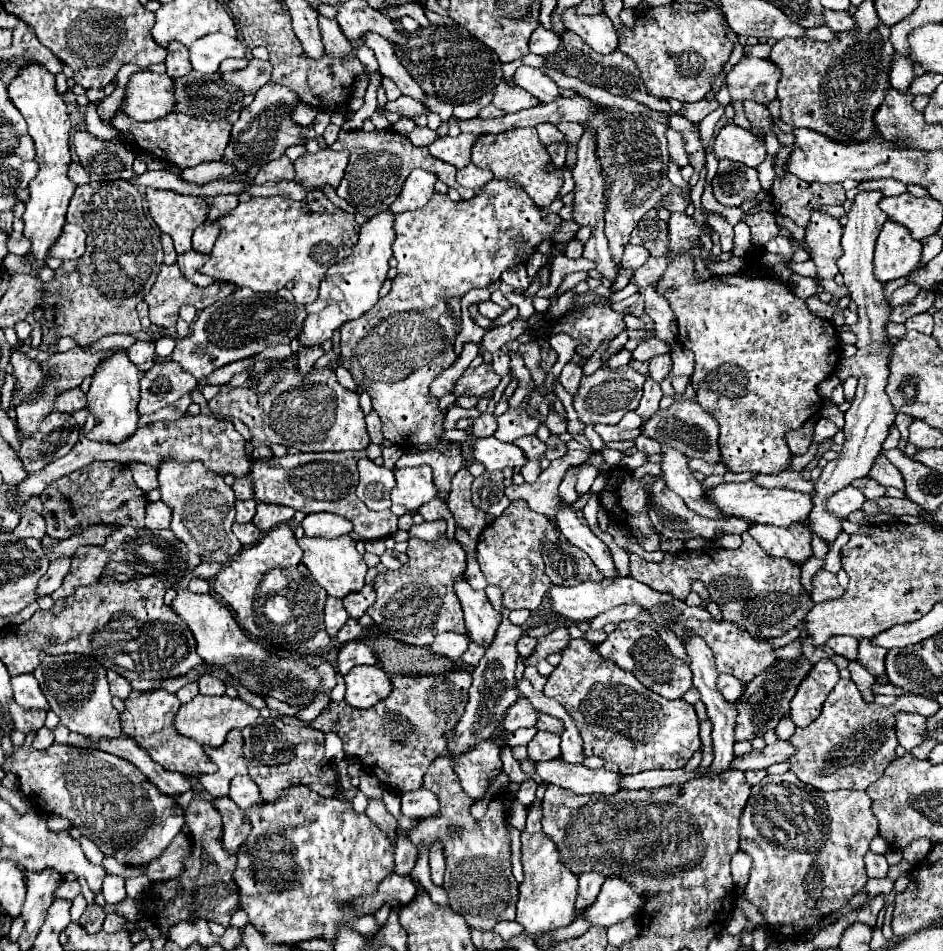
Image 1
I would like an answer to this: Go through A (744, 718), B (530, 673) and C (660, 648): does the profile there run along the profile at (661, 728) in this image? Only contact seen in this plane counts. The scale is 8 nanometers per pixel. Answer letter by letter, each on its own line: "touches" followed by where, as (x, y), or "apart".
A: apart
B: touches (545, 683)
C: touches (635, 676)

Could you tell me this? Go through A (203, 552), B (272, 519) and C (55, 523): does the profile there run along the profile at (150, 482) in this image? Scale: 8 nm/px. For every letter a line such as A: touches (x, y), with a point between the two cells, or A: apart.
A: touches (157, 478)
B: apart
C: touches (134, 481)

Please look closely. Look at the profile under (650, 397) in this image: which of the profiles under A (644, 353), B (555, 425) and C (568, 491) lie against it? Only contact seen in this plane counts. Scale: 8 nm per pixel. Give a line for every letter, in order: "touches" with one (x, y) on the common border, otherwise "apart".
A: apart
B: apart
C: apart

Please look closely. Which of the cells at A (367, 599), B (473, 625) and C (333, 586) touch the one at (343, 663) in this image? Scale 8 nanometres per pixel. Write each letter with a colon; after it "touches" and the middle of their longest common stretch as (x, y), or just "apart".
A: apart
B: apart
C: apart

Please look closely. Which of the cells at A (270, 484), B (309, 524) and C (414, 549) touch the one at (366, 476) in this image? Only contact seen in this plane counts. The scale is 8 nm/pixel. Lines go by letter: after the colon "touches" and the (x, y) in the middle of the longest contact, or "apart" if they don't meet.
A: touches (357, 486)
B: apart
C: apart

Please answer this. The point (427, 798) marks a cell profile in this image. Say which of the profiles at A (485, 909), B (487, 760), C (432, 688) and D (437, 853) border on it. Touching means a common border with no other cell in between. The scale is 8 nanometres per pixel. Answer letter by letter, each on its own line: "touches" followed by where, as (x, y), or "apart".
A: touches (437, 799)
B: apart
C: touches (411, 790)
D: apart

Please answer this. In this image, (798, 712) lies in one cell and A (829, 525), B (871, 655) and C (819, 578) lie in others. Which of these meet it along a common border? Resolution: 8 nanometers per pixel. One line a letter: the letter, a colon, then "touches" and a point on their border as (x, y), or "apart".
A: apart
B: apart
C: apart

